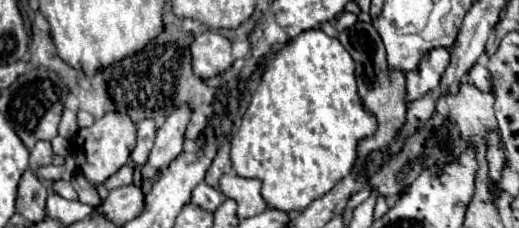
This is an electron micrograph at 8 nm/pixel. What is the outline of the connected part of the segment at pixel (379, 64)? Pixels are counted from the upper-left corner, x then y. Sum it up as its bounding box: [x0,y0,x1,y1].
[337,21,407,163]

